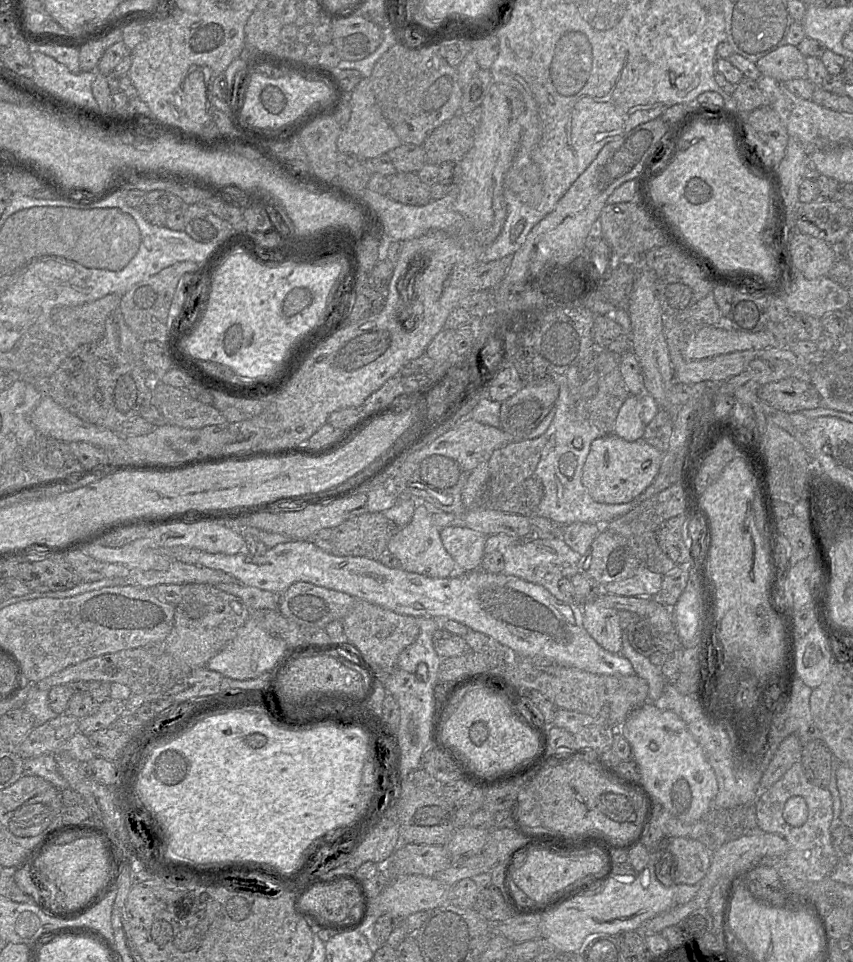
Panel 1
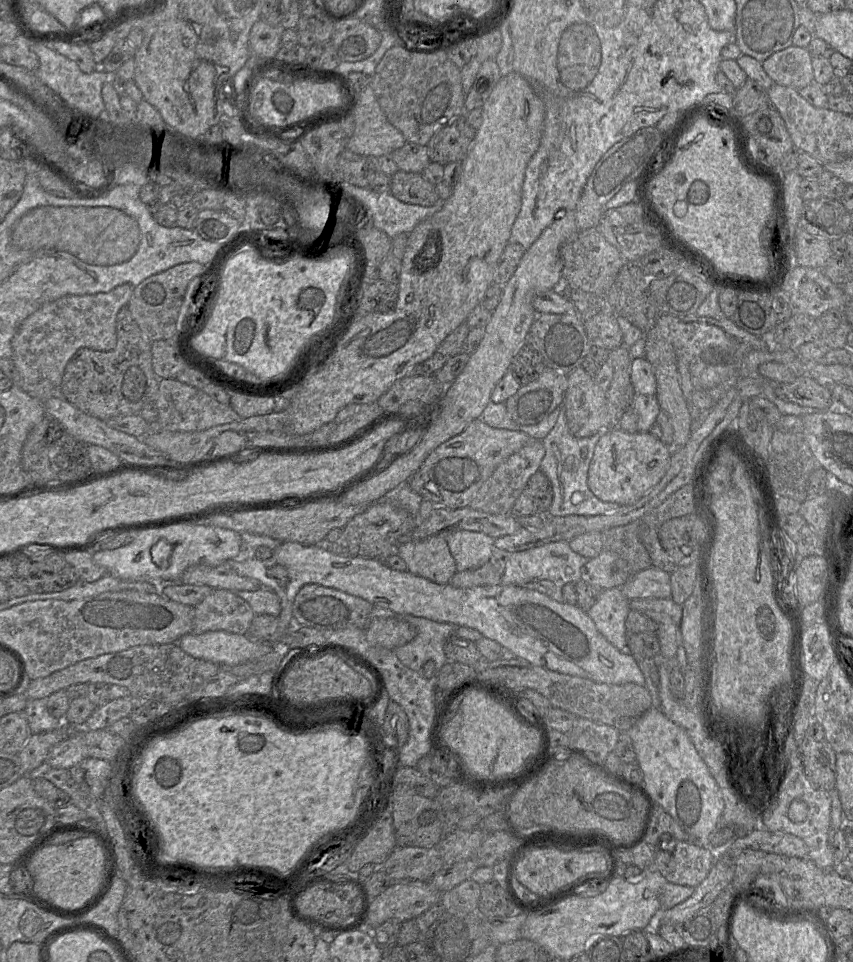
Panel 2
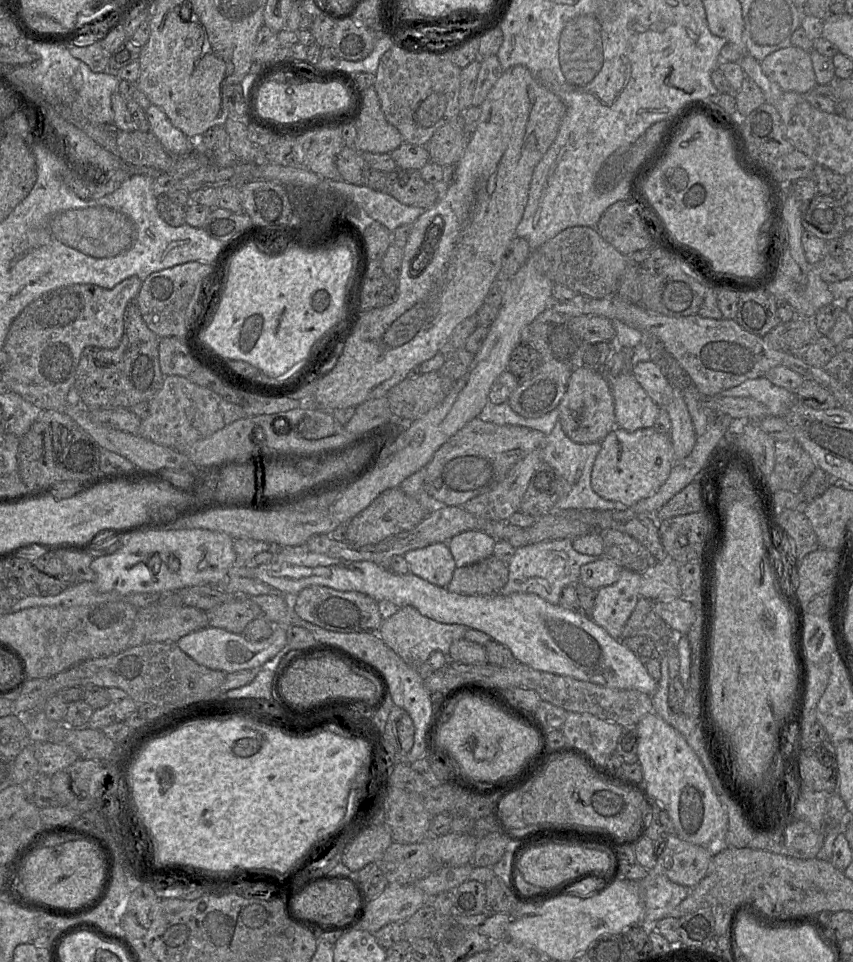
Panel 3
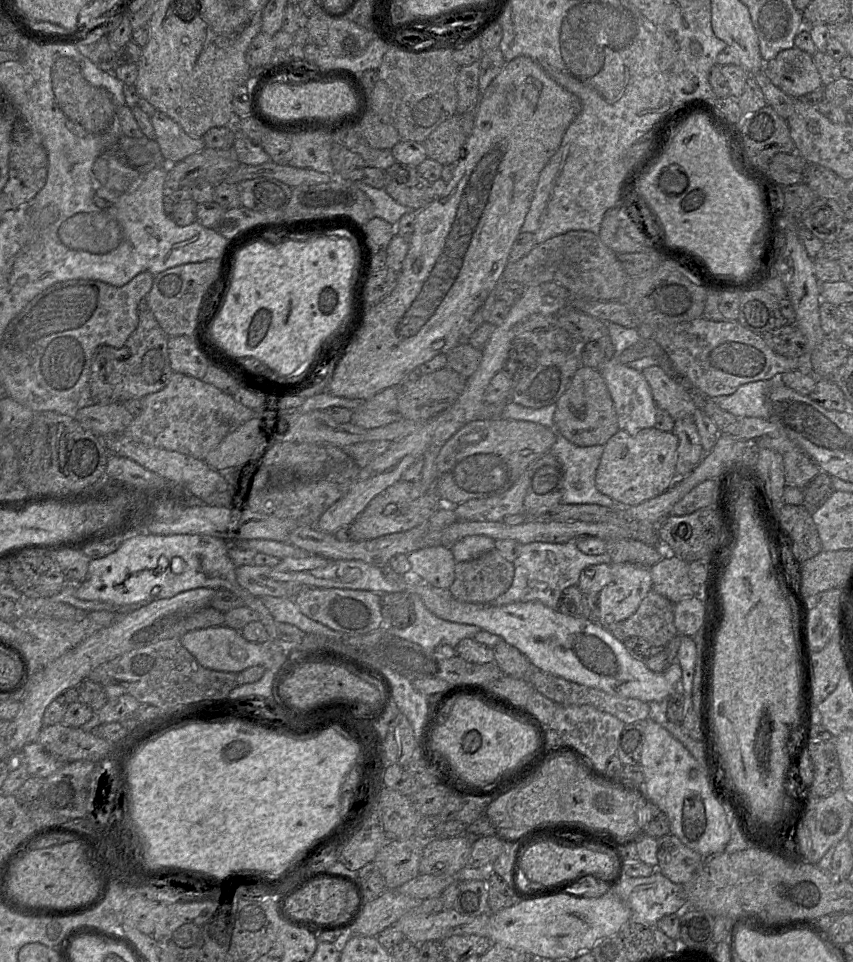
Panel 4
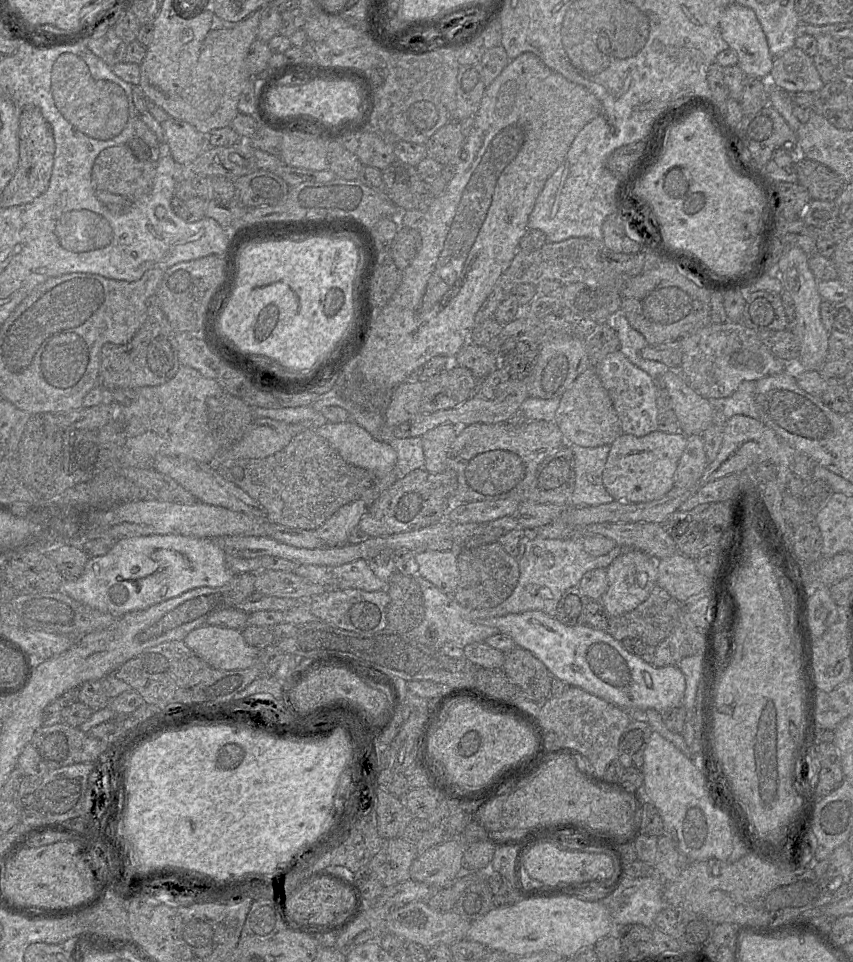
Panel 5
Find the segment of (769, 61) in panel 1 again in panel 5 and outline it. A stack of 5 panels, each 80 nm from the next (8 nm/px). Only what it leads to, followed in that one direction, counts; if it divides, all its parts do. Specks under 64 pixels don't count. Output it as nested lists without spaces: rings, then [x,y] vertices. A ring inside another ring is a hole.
[[[797,47],[774,57],[768,82],[788,93],[817,93],[824,86],[813,58]]]

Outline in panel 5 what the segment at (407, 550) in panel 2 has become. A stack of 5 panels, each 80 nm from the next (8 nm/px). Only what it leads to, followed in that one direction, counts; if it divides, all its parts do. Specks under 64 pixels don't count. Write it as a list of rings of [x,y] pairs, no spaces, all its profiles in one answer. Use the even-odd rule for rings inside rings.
[[[428,550],[415,554],[417,574],[442,592],[453,595],[459,583],[456,551]]]

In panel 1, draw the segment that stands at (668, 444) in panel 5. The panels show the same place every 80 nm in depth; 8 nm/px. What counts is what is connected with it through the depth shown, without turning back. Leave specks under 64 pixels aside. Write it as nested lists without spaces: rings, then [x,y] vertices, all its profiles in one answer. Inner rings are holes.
[[[614,434],[595,439],[583,466],[582,484],[594,501],[607,504],[623,504],[634,500],[655,479],[664,453],[640,439],[626,441]]]

